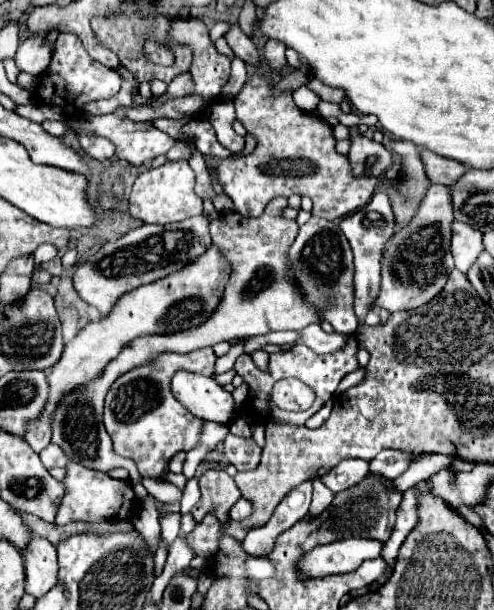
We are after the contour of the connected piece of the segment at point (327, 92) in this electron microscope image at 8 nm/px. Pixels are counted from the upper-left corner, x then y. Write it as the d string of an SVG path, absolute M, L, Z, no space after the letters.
M313 78L309 82L309 88L321 98L321 100L327 100L327 102L333 102L333 104L341 104L345 98L343 98L343 90L335 90L331 86L323 86L323 82L319 82L317 78Z

